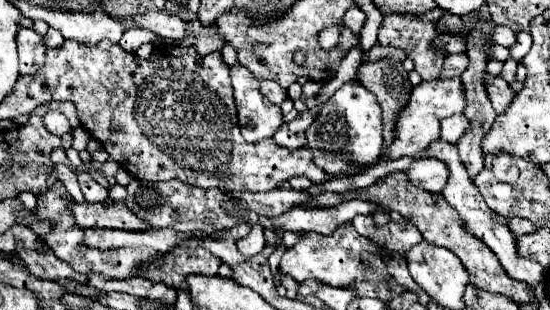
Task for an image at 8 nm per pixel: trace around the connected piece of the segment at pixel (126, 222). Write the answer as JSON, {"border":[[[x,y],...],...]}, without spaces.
{"border":[[[101,201],[101,203],[73,203],[71,207],[75,221],[79,227],[109,227],[109,229],[125,229],[125,231],[145,231],[145,223],[137,219],[123,201]]]}

